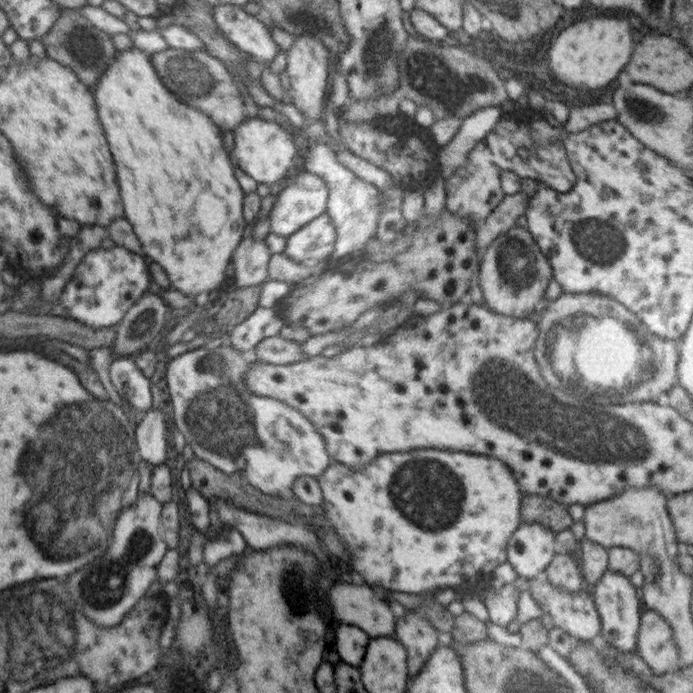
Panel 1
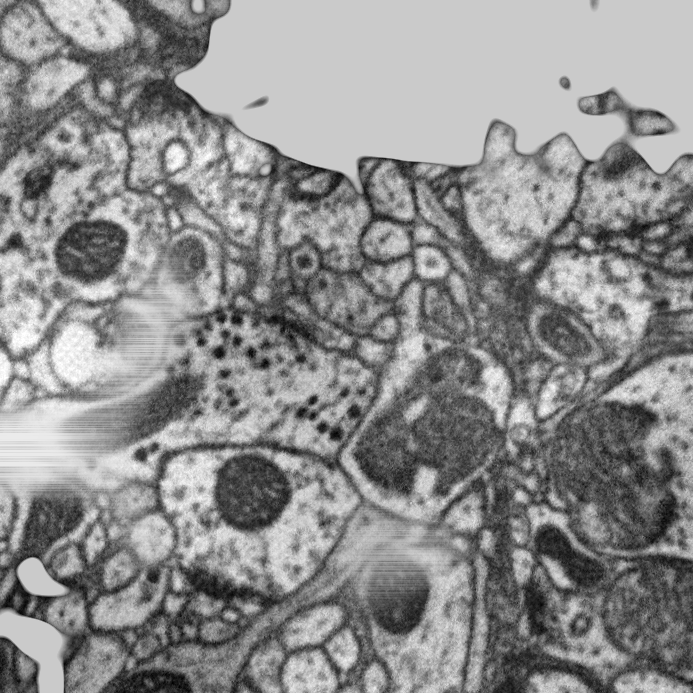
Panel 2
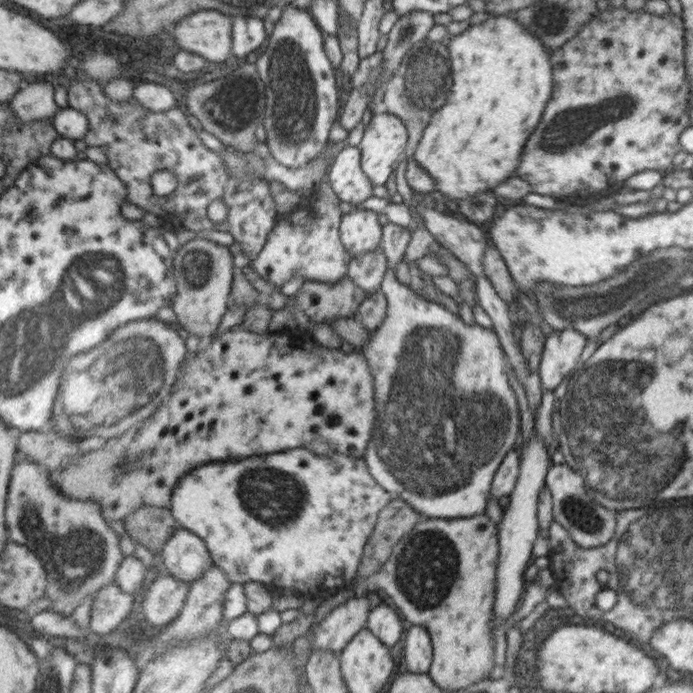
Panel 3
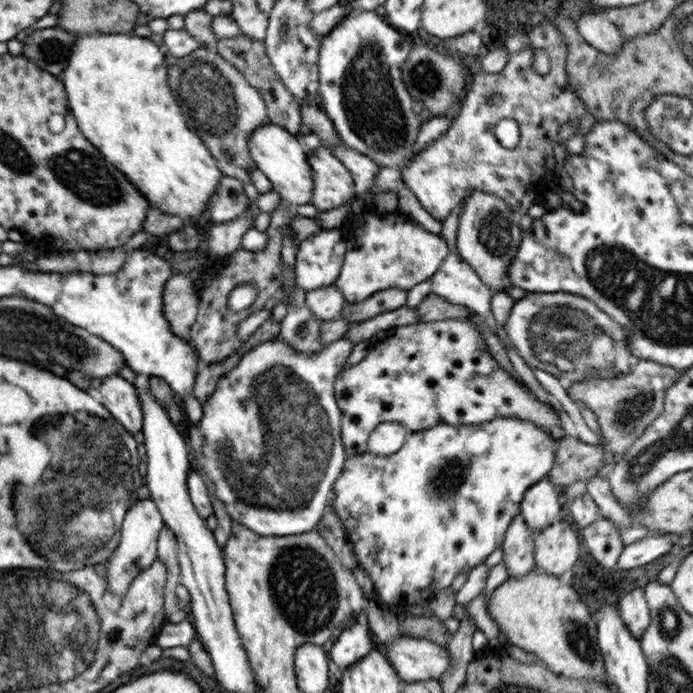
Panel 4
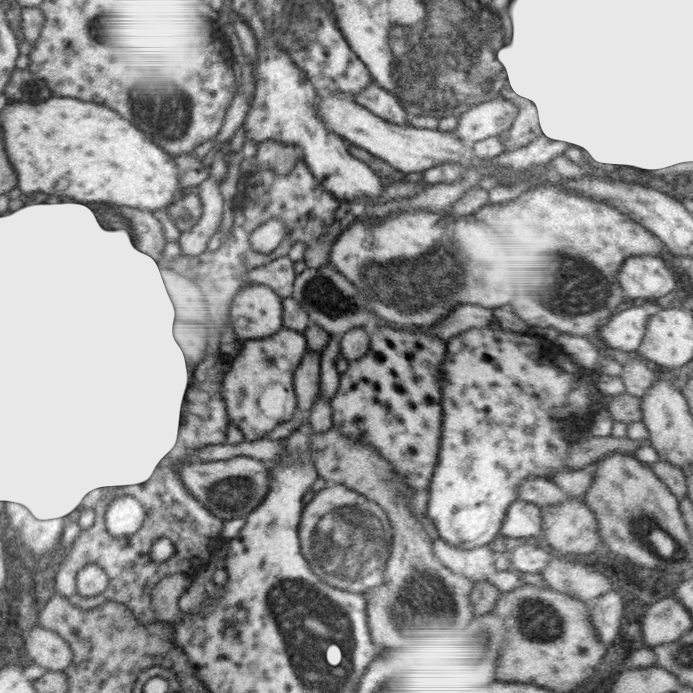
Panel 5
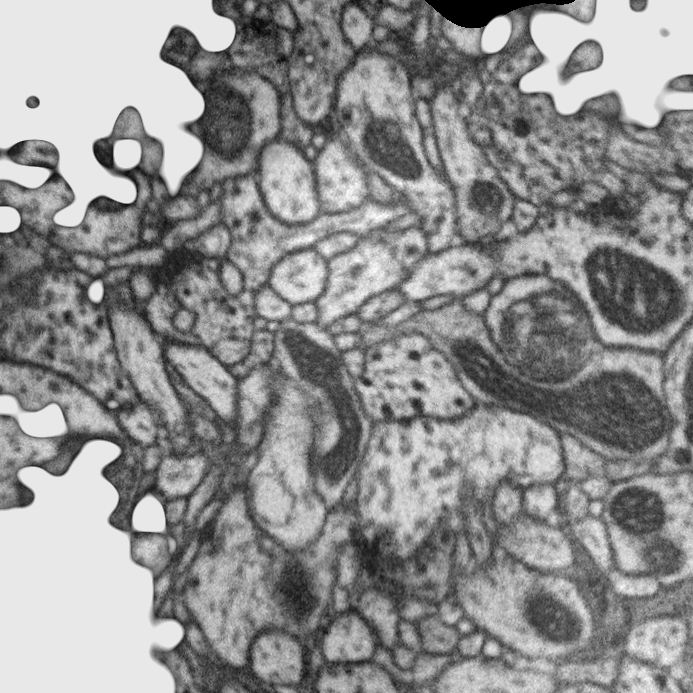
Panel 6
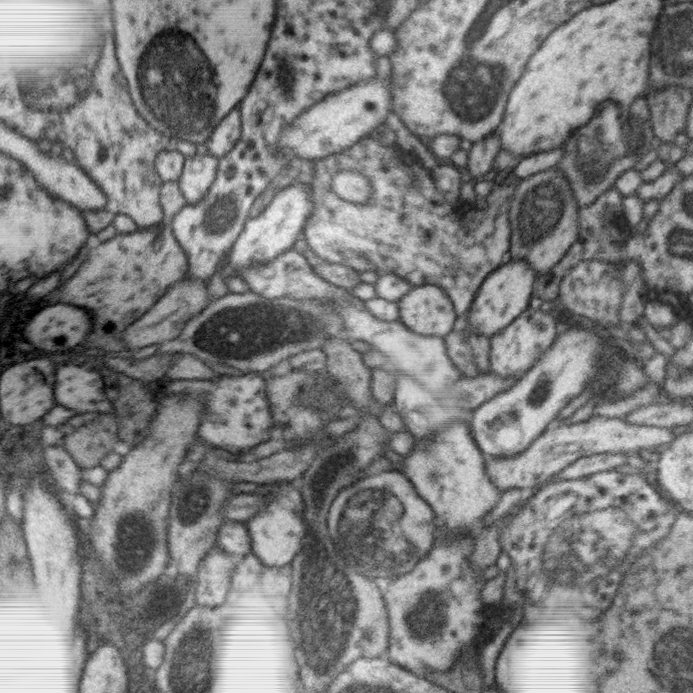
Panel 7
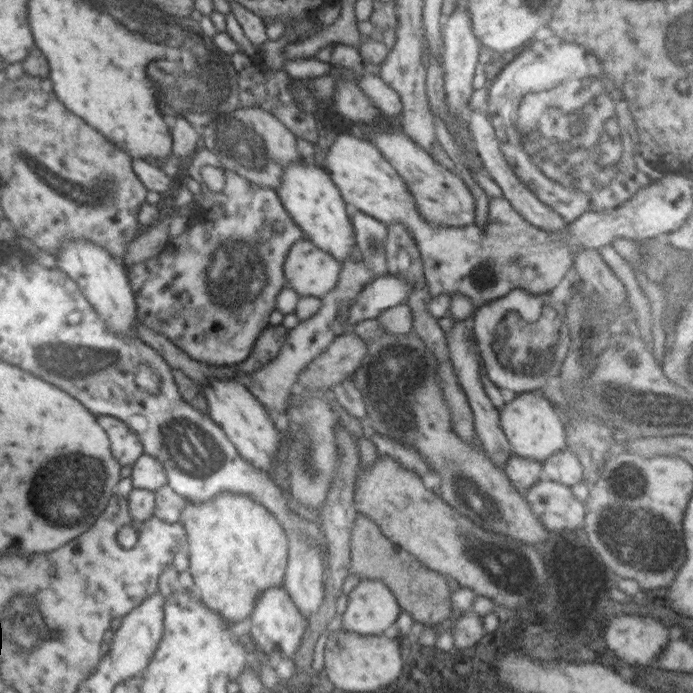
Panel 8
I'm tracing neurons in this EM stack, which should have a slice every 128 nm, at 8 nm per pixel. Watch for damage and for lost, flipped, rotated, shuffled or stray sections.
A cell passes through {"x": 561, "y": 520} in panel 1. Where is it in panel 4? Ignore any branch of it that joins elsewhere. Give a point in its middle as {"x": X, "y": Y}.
{"x": 575, "y": 461}

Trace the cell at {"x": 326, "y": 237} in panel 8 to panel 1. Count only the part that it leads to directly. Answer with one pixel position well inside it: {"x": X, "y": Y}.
{"x": 263, "y": 148}

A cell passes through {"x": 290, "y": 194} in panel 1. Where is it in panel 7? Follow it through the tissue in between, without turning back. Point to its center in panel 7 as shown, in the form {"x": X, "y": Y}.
{"x": 512, "y": 352}

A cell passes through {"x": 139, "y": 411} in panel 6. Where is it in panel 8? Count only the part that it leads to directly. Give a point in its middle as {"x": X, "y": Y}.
{"x": 126, "y": 447}

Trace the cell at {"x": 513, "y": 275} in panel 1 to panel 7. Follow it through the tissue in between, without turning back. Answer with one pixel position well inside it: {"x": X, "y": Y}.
{"x": 560, "y": 447}

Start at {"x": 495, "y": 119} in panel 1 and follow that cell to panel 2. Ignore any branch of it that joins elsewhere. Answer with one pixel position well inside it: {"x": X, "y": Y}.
{"x": 247, "y": 156}

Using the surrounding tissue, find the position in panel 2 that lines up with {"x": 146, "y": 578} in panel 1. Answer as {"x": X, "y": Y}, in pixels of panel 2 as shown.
{"x": 550, "y": 571}

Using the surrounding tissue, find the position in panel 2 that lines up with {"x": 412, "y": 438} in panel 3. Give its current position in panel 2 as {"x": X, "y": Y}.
{"x": 385, "y": 440}

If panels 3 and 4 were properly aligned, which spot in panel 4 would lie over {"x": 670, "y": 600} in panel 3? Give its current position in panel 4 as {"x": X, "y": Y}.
{"x": 43, "y": 674}

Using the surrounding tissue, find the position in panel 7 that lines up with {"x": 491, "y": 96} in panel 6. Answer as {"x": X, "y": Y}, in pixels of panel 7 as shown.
{"x": 618, "y": 475}

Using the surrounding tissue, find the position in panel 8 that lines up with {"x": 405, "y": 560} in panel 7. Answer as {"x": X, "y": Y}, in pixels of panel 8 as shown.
{"x": 564, "y": 316}

